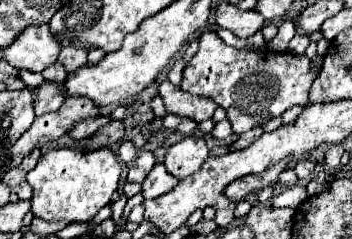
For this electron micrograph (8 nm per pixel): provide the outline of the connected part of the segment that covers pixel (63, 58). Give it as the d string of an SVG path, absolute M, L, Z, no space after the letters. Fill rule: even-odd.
M77 46L63 48L61 54L59 54L59 62L67 64L67 70L79 68L79 66L83 66L87 62L87 50L85 48L77 48Z

